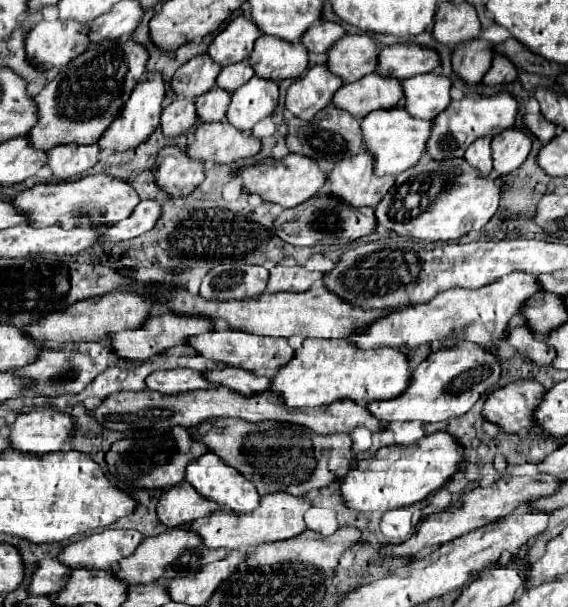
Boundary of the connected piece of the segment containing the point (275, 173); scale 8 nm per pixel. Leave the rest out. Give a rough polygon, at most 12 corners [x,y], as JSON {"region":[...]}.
{"region":[[315,160],[239,168],[243,190],[283,208],[299,206],[327,182]]}

